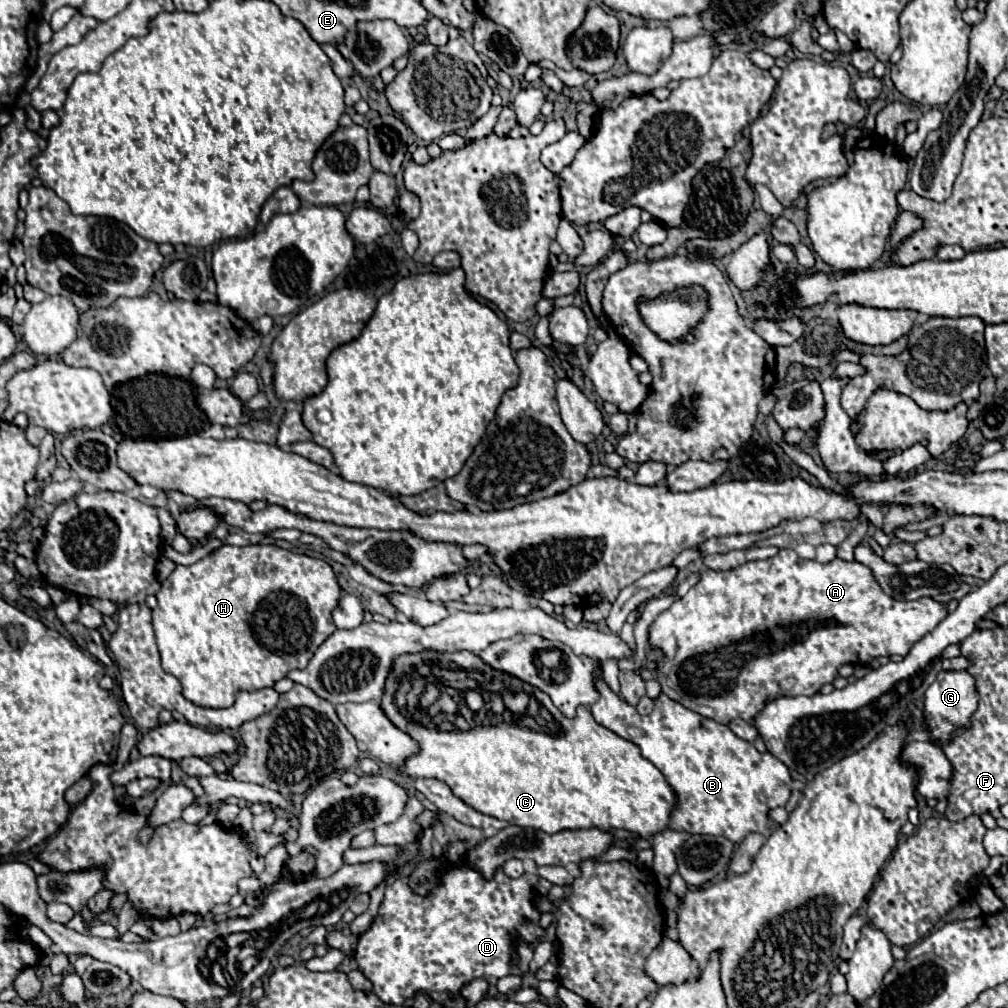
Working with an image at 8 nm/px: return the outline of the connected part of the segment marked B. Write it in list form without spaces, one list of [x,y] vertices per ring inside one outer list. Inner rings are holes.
[[[599,666],[593,676],[599,700],[591,706],[591,714],[597,724],[637,744],[643,758],[661,770],[679,796],[671,814],[671,830],[725,836],[735,844],[745,840],[749,832],[763,836],[773,832],[775,822],[769,818],[769,810],[787,804],[793,784],[789,768],[783,762],[769,752],[757,752],[751,742],[737,738],[729,726],[695,714],[665,694],[655,700],[651,716],[641,716],[607,686]]]

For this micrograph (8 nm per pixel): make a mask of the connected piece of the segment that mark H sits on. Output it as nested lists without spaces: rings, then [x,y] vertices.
[[[249,544],[249,546],[221,546],[213,554],[205,556],[203,560],[191,564],[191,566],[177,566],[171,576],[161,584],[161,590],[157,592],[157,608],[153,610],[153,628],[155,628],[155,638],[161,654],[161,664],[163,670],[173,674],[181,686],[183,686],[183,696],[191,700],[193,704],[201,708],[229,708],[235,704],[237,692],[241,690],[261,690],[273,686],[277,680],[285,678],[289,670],[293,668],[305,668],[315,654],[315,650],[335,632],[335,624],[331,620],[331,610],[337,606],[337,600],[341,598],[341,588],[337,584],[337,578],[331,570],[331,566],[323,560],[309,558],[303,554],[293,554],[289,550],[277,548],[277,546],[259,546],[259,544]]]

